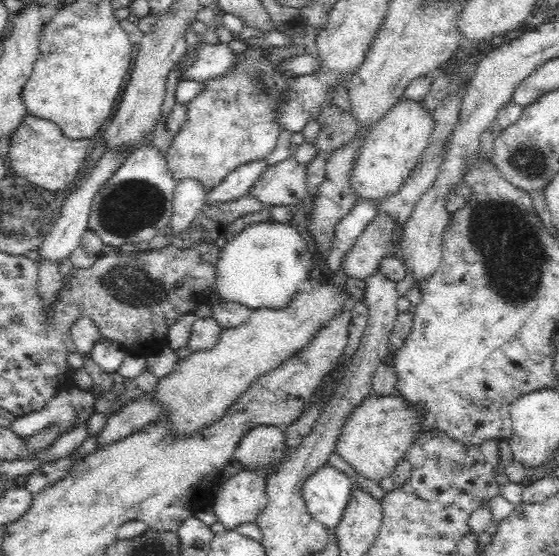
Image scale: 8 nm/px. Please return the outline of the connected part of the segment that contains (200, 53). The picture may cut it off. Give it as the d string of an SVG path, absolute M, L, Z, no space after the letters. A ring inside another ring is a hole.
M200 41L196 44L196 60L184 75L180 75L180 81L203 83L223 78L226 70L230 70L230 62L234 62L234 53L227 43L208 44Z

